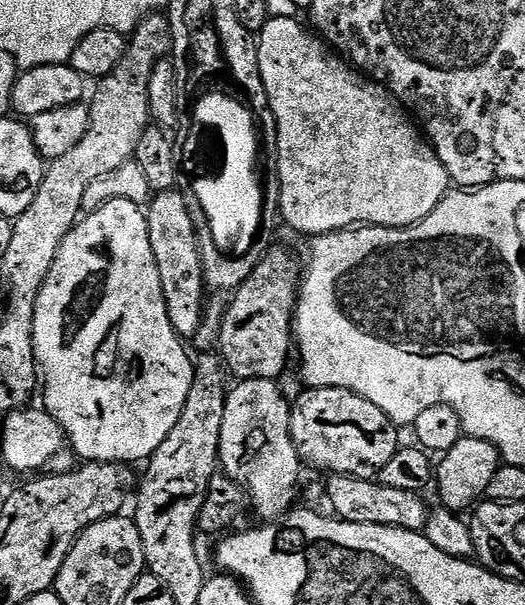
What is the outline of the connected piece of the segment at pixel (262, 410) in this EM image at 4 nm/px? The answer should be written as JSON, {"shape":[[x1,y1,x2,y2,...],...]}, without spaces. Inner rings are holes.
{"shape":[[273,378,240,381,236,385,238,388,234,387,230,391,227,406,223,410,220,467,232,480,238,480,245,486,252,511,265,516,261,518,280,518,294,507,293,499,296,501,299,496,297,479,301,476,301,468,303,469,303,461,295,450,289,429,291,404,288,399,285,401,284,394,277,389,277,382]]}

